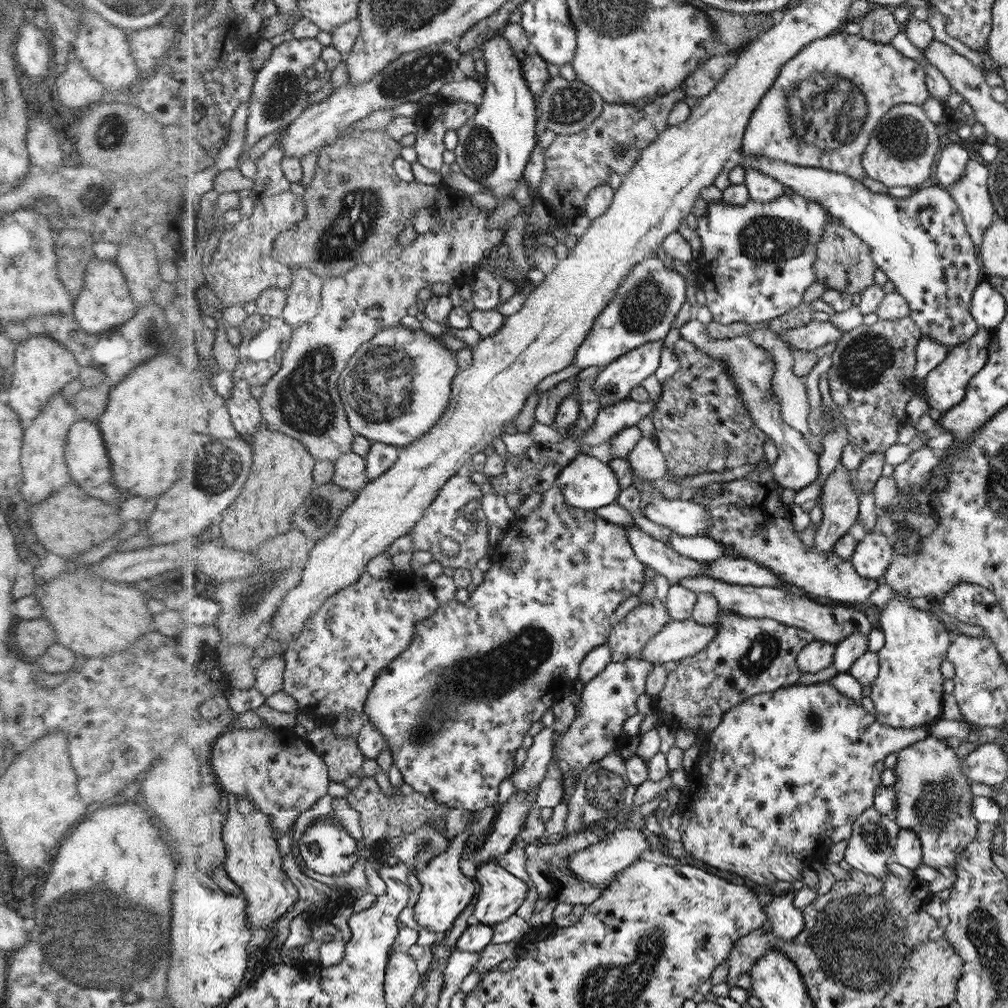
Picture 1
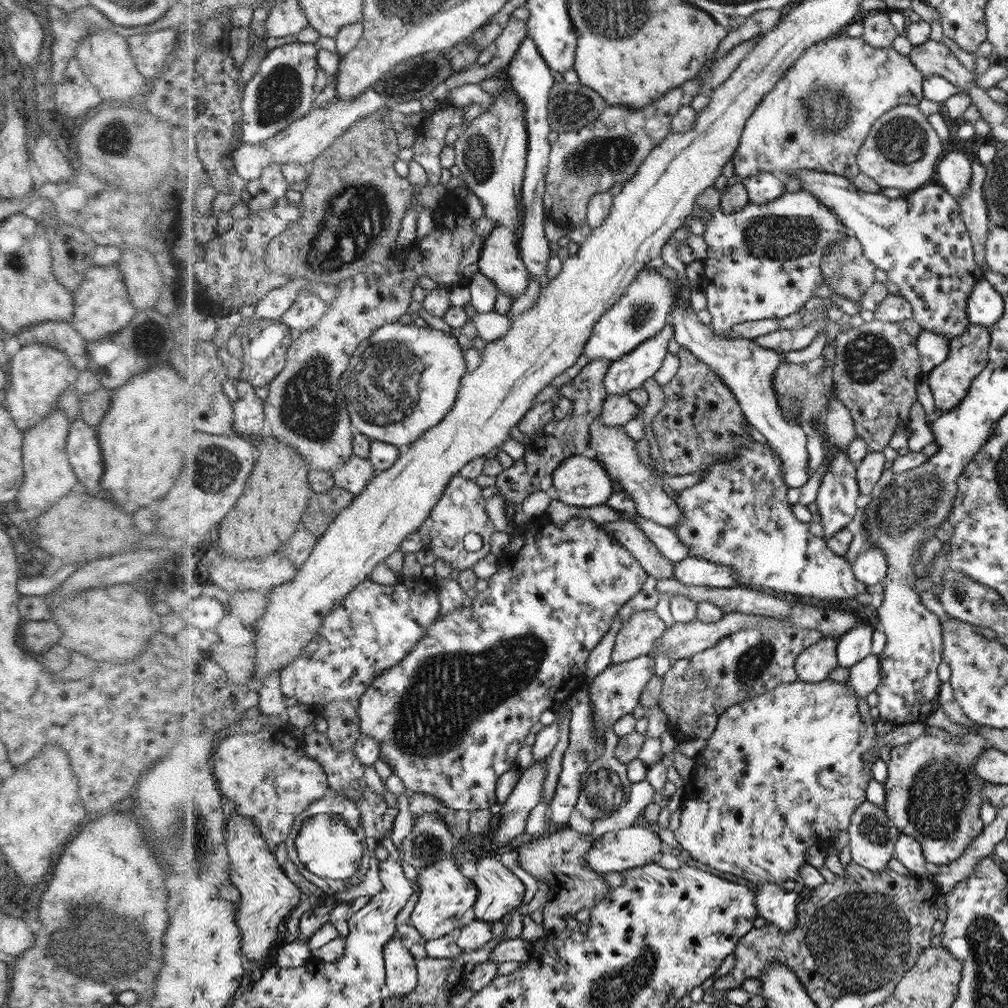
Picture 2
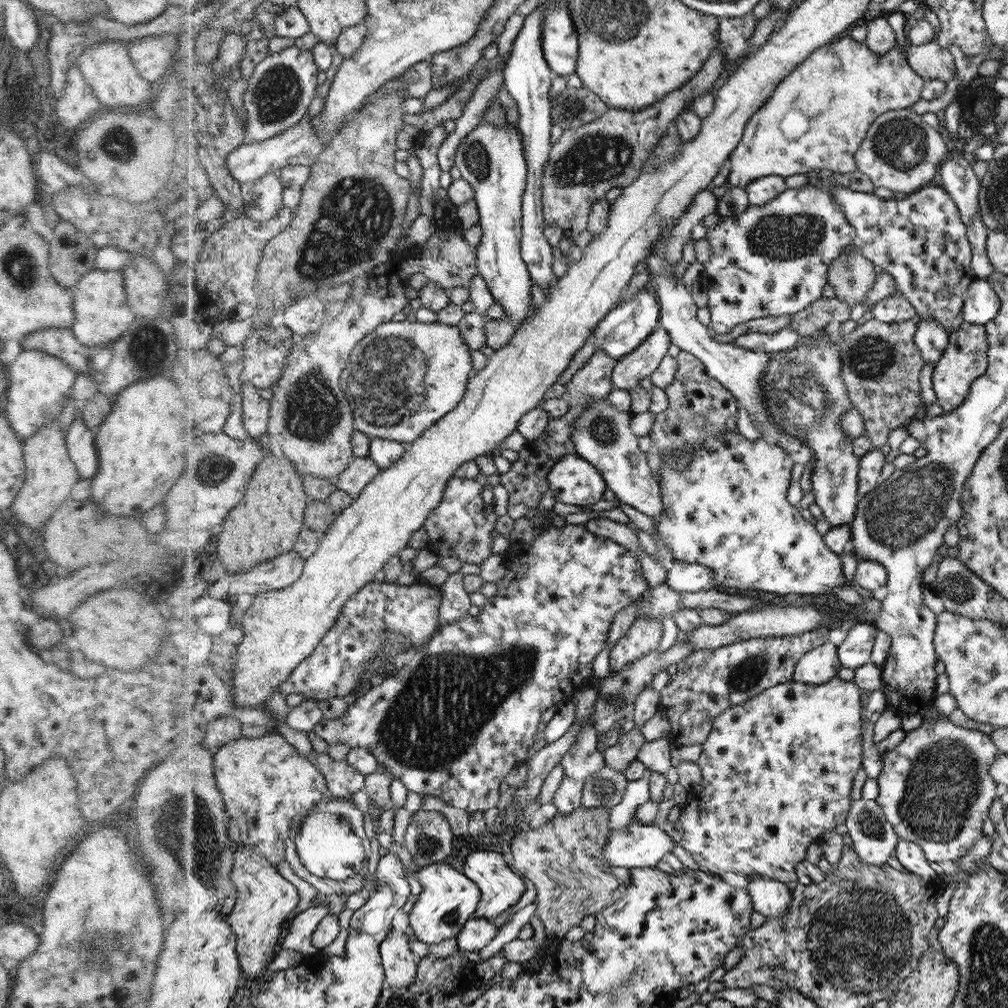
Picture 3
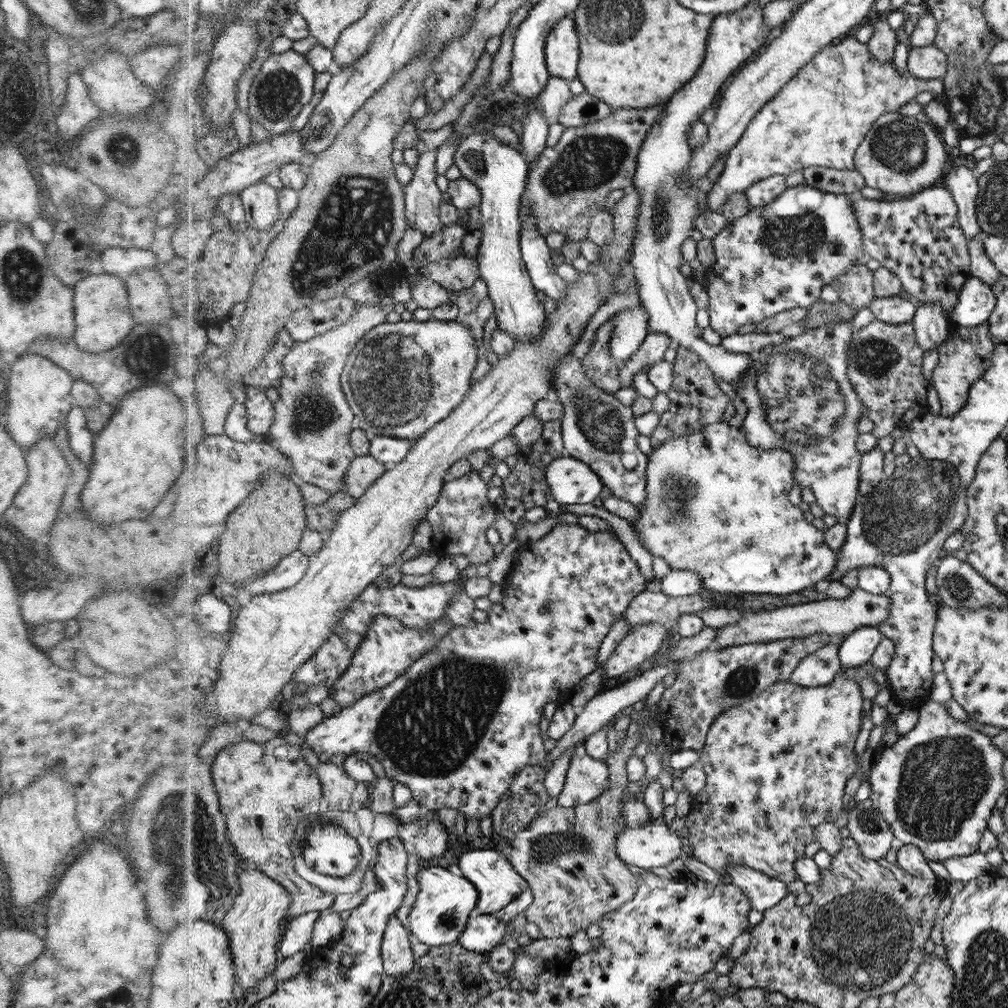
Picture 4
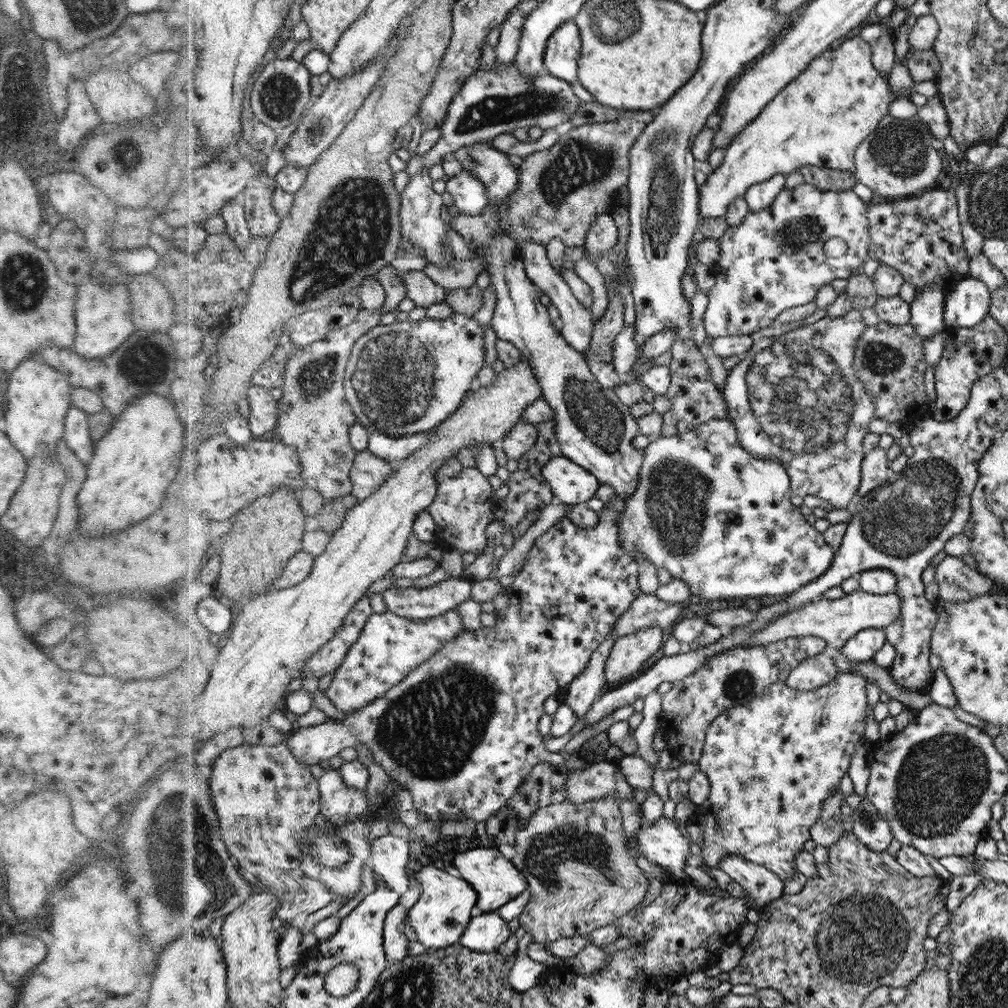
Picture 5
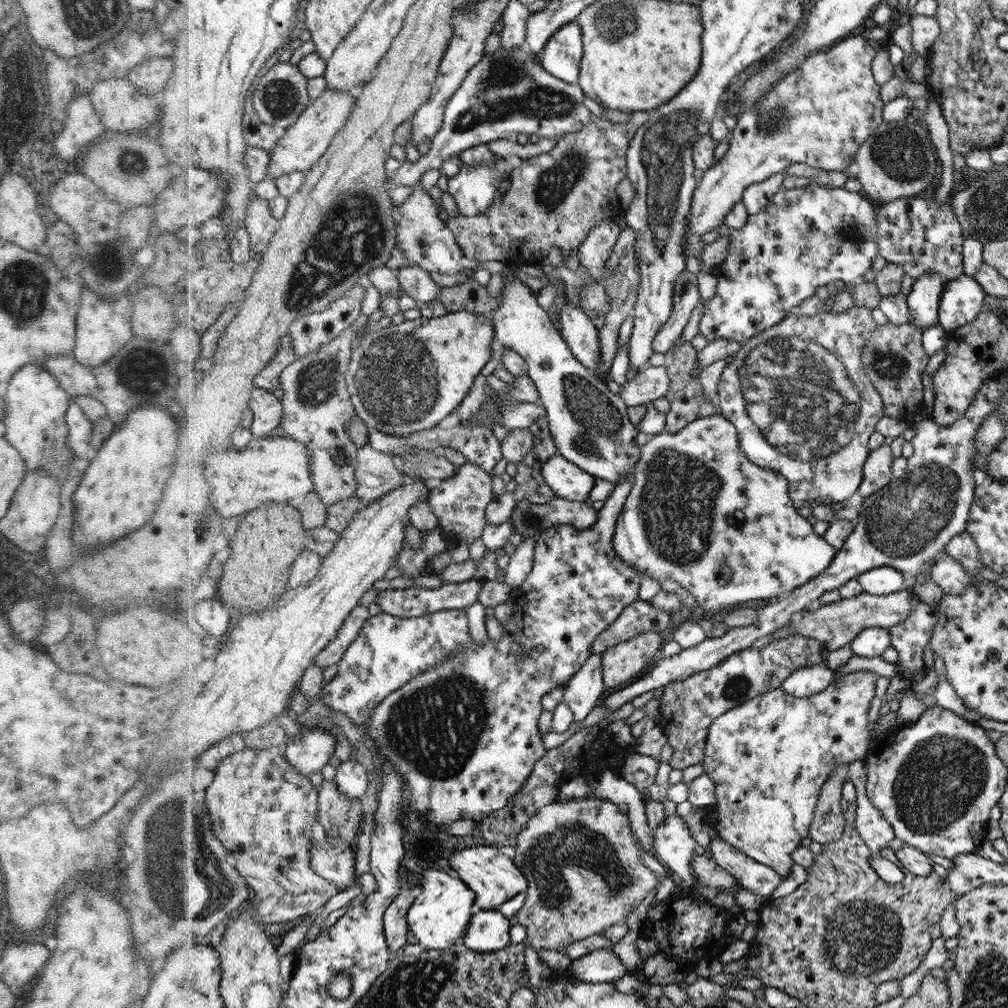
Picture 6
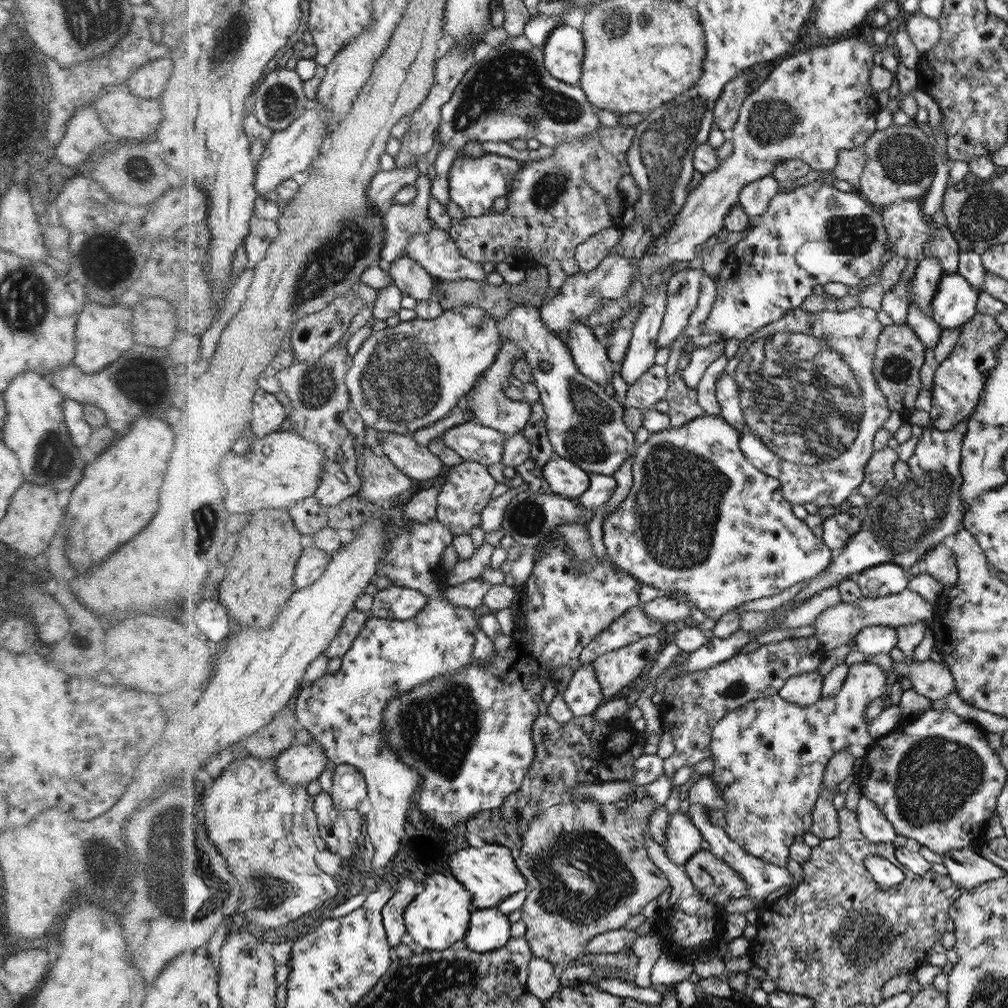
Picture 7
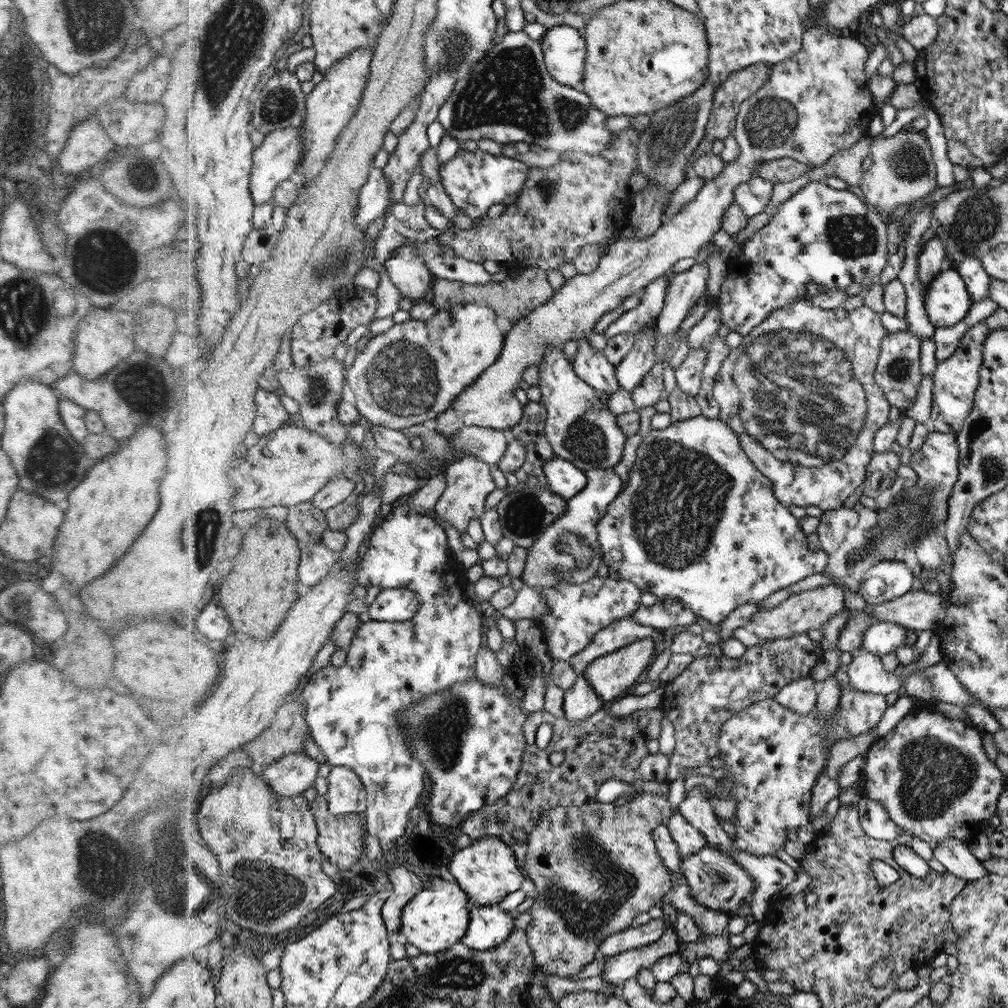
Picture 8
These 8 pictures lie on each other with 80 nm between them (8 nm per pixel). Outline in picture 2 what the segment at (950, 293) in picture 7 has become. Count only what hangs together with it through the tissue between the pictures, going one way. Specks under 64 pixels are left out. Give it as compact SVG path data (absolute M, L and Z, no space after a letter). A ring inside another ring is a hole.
M984 279L971 292L967 308L972 325L991 327L1002 318L1005 301L1003 295L989 281Z

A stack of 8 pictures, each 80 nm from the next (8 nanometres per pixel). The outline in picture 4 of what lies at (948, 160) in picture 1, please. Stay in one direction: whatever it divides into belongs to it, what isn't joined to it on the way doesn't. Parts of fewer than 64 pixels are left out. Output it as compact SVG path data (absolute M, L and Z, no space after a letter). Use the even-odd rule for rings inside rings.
M950 165L941 185L954 194L954 199L958 203L959 224L968 240L979 236L982 232L976 216L978 183L975 172L963 165Z

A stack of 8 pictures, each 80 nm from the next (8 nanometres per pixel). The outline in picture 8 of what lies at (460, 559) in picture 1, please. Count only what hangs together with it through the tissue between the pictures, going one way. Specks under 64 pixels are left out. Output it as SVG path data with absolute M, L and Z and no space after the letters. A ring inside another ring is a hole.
M464 455L444 470L446 489L436 501L435 512L444 522L451 524L461 534L467 532L469 522L478 519L484 512L484 502L494 490L494 480L490 476L490 464L475 456Z

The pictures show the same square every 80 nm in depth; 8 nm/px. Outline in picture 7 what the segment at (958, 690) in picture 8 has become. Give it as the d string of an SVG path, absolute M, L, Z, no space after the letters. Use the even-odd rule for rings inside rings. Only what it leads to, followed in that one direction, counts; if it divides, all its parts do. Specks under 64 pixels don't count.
M924 661L909 665L912 689L932 700L945 698L951 692L957 692L954 677L943 662Z

